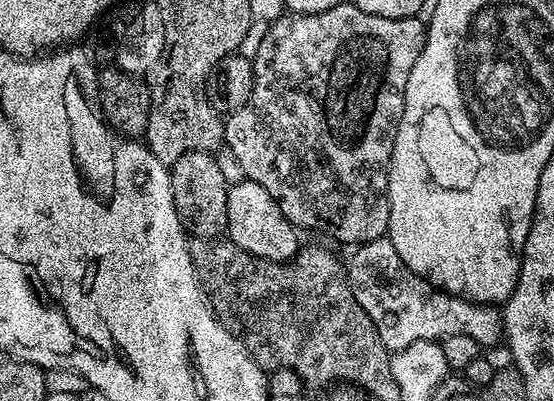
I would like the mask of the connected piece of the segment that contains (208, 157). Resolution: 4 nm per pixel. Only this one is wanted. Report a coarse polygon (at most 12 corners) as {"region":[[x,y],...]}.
{"region":[[212,152],[170,166],[175,208],[196,238],[222,236],[230,184]]}

